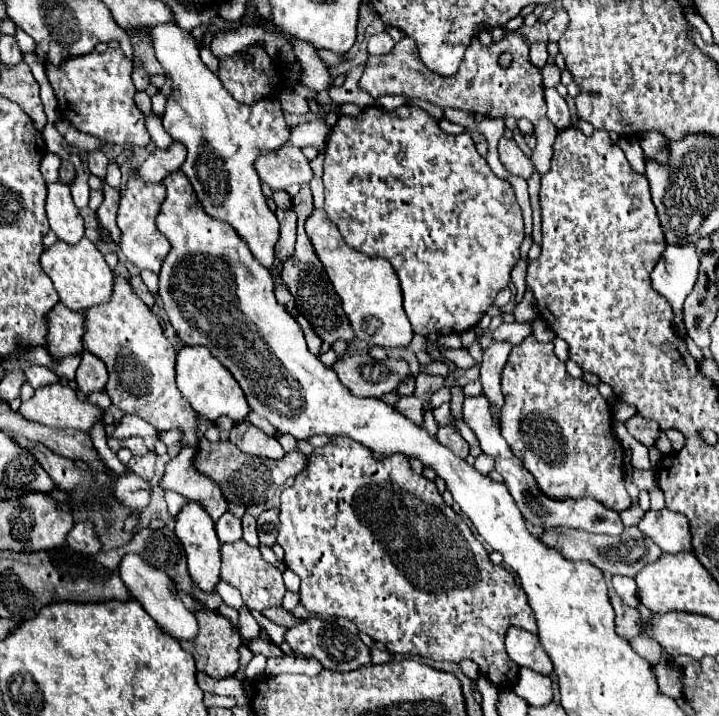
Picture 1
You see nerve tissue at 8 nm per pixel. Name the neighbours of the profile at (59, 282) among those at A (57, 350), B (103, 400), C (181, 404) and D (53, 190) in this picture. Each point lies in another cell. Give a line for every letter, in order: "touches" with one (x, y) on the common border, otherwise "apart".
A: touches (69, 307)
B: apart
C: touches (107, 301)
D: touches (70, 243)

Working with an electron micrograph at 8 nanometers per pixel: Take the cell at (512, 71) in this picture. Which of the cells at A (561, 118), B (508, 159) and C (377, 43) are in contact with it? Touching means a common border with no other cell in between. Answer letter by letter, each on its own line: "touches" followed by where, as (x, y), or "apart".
A: touches (546, 111)
B: touches (532, 163)
C: touches (383, 53)

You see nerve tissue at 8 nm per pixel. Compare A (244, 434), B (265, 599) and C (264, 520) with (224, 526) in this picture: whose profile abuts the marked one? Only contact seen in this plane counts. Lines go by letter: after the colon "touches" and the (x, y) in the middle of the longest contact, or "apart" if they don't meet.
A: apart
B: touches (231, 541)
C: apart

